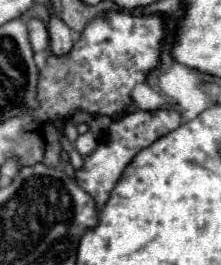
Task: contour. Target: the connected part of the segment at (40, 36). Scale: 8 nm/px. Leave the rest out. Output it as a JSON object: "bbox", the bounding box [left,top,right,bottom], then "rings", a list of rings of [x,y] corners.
{"bbox":[28,19,50,53],"rings":[[[32,19],[32,21],[28,23],[28,37],[30,37],[30,45],[32,45],[32,51],[34,51],[34,53],[46,51],[48,45],[50,45],[48,29],[46,29],[44,21],[40,21],[40,19]]]}

